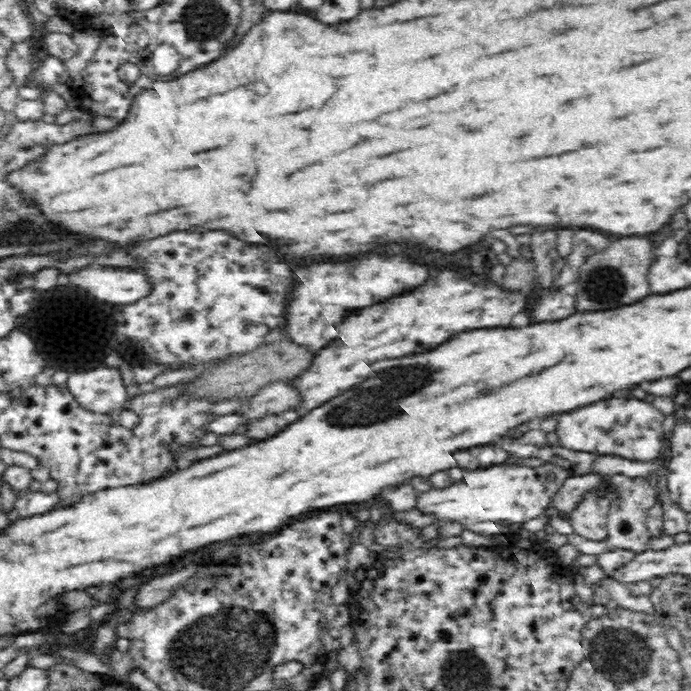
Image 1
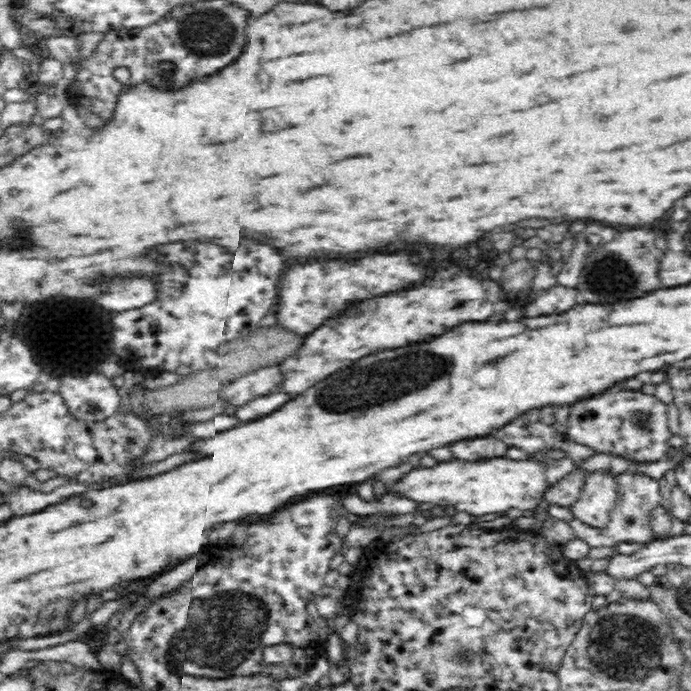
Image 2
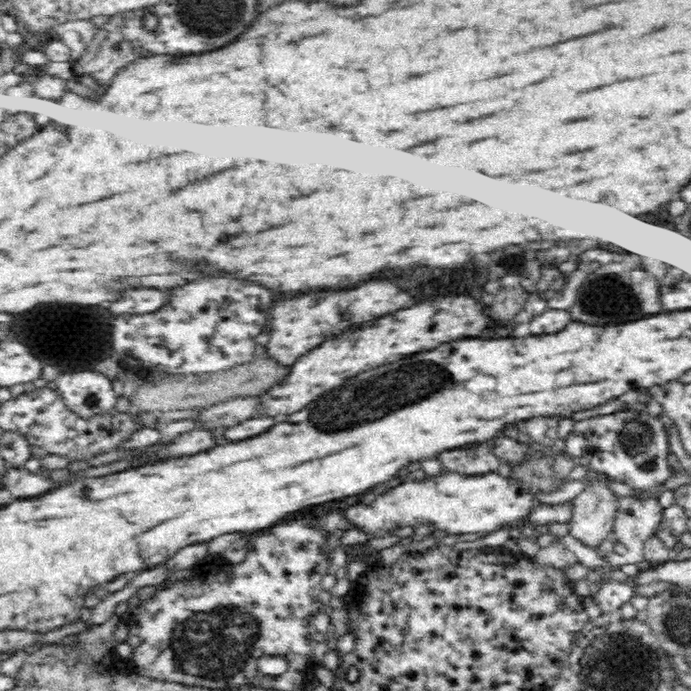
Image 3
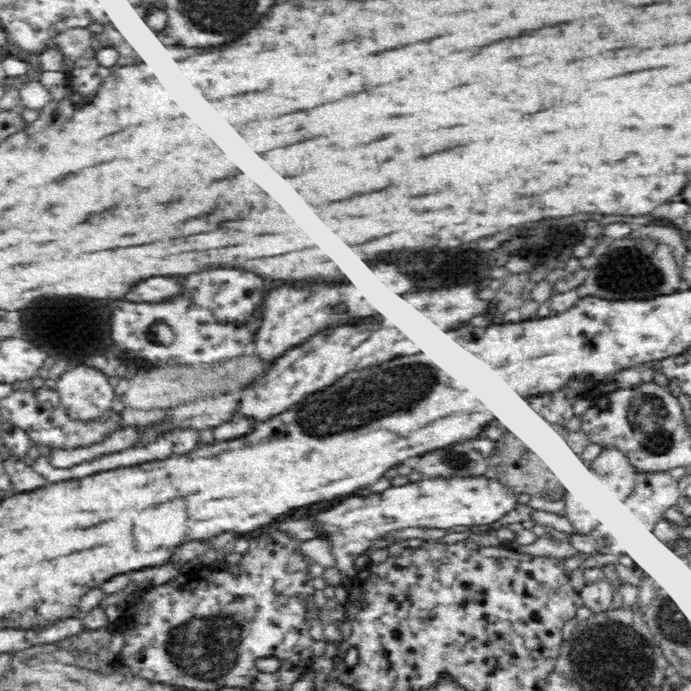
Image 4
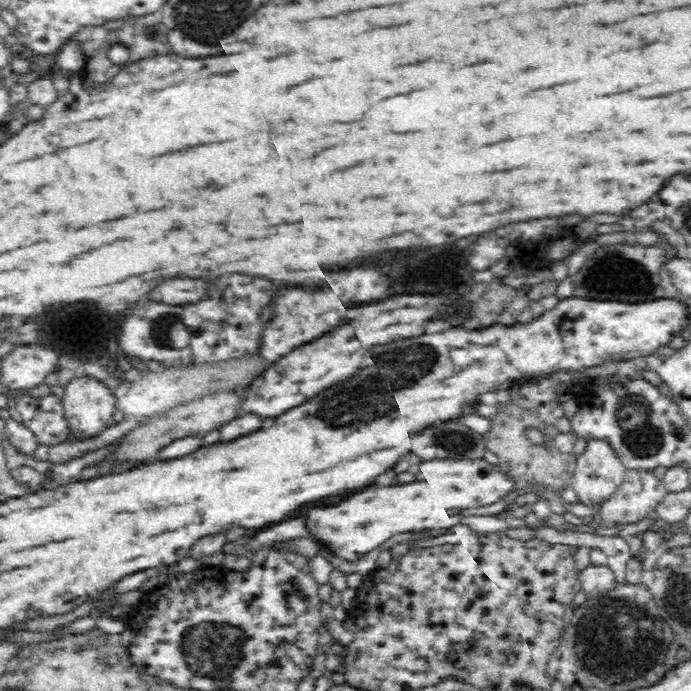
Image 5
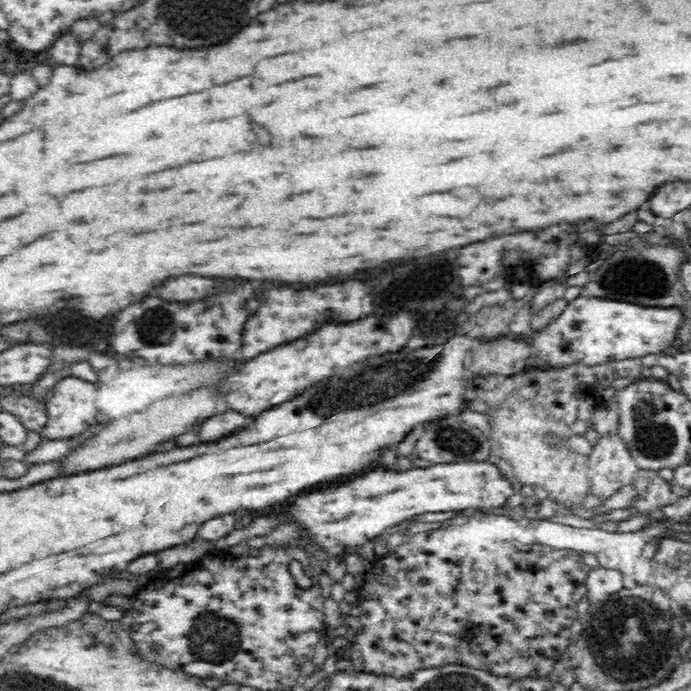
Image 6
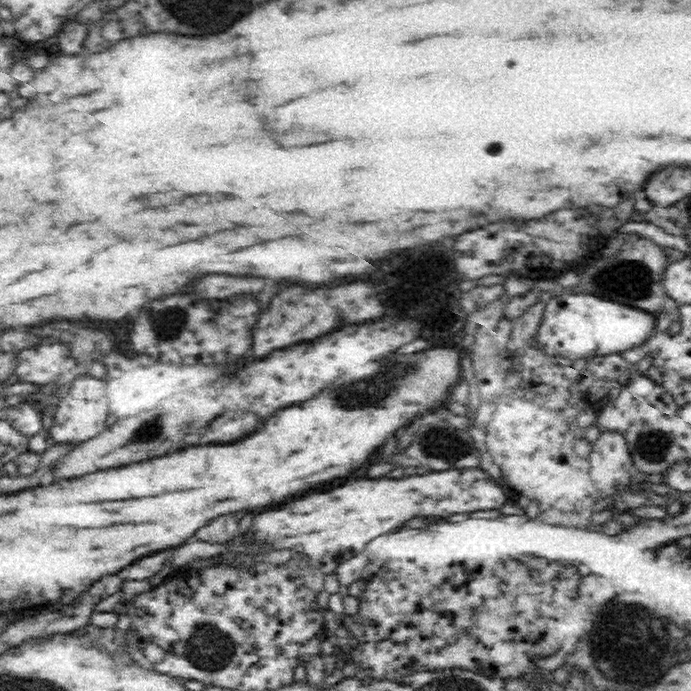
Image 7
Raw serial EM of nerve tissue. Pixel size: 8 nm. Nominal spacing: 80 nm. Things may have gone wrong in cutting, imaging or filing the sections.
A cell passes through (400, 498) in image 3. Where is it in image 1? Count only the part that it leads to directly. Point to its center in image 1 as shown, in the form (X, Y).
(508, 493)

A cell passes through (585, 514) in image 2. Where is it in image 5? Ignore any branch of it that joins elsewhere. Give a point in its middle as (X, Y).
(599, 471)

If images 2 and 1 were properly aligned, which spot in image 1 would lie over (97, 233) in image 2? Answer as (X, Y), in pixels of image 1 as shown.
(102, 228)

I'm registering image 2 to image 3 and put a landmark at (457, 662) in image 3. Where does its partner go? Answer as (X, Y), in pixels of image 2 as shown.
(463, 633)

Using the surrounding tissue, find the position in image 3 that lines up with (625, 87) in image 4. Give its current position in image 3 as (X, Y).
(622, 77)

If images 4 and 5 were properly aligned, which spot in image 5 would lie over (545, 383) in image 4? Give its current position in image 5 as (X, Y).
(531, 385)

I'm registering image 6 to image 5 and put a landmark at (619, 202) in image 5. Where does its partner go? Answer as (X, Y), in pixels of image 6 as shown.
(615, 215)

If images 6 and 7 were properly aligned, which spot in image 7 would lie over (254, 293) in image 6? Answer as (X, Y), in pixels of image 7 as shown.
(269, 291)

